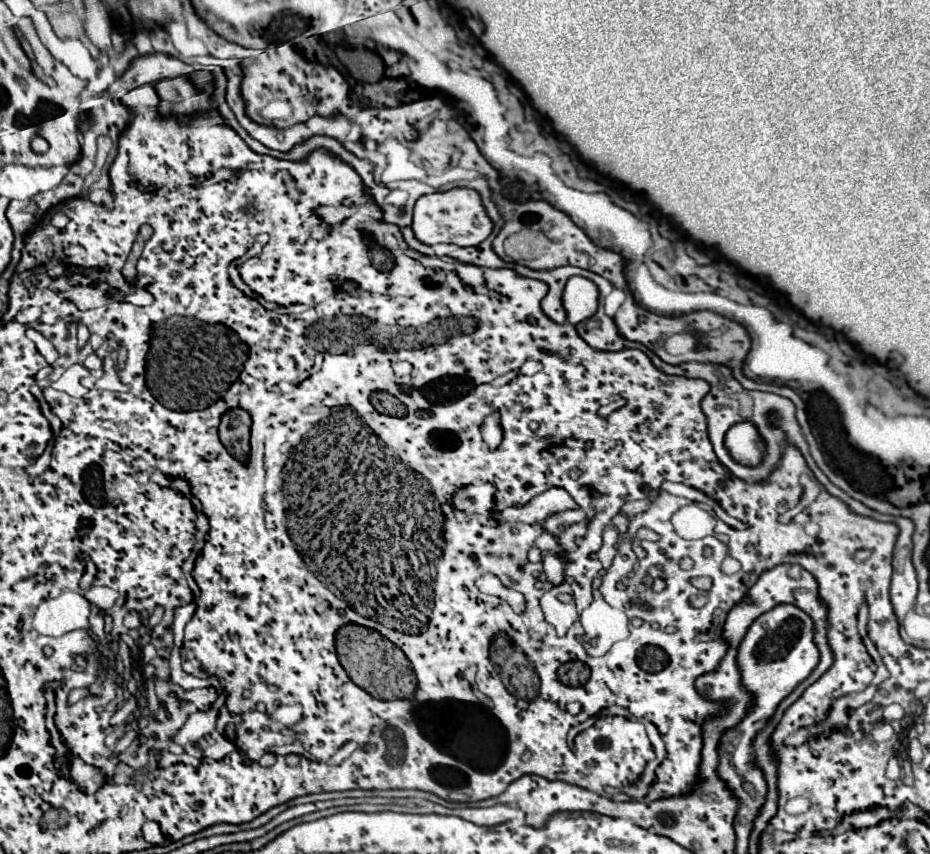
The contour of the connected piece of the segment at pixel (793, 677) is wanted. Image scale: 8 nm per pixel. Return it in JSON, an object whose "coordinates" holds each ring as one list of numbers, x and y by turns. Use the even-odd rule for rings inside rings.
{"coordinates":[[777,605,775,609,759,615,751,623,751,629,747,629,739,645,737,653,739,673,743,677,743,689,753,697,753,701,745,717,733,729,727,729,721,735,717,749,719,749,719,779,725,785,733,785,743,793,747,801,745,807,751,813,749,819,755,819,767,793,763,773,753,765,751,739,771,719,779,701,785,699,801,681,805,681,817,663,819,663,819,651,813,643,813,621,805,611,801,611,795,605]]}

